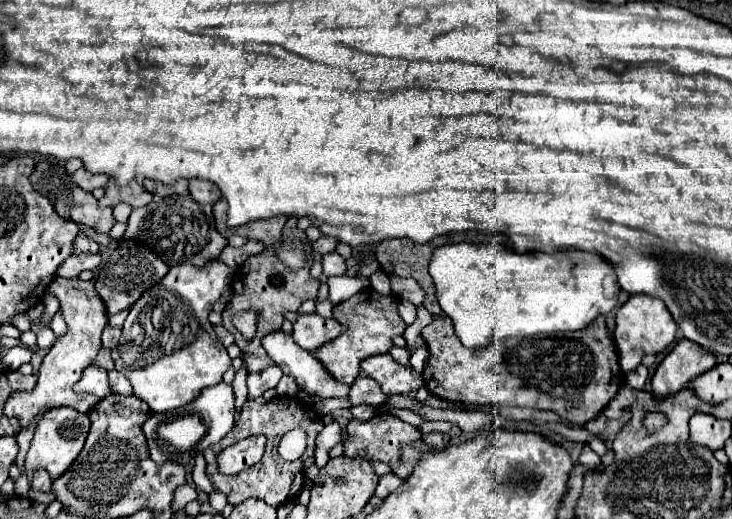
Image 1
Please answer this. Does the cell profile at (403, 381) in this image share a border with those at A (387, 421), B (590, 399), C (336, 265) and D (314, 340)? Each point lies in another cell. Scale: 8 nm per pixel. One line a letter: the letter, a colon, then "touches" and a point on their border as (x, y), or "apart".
A: apart
B: touches (423, 379)
C: apart
D: apart

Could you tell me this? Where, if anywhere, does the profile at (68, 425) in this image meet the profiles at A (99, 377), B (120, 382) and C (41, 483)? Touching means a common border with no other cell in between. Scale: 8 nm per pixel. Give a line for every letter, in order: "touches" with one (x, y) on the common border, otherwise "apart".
A: apart
B: apart
C: touches (46, 471)

